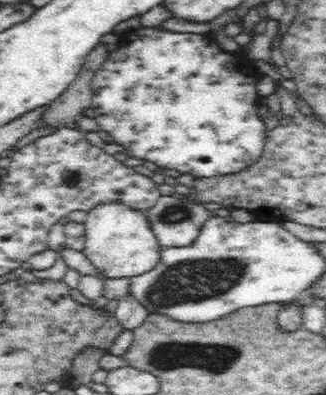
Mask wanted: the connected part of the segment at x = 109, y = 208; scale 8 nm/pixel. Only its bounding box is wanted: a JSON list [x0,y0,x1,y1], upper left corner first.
[83,201,162,277]

